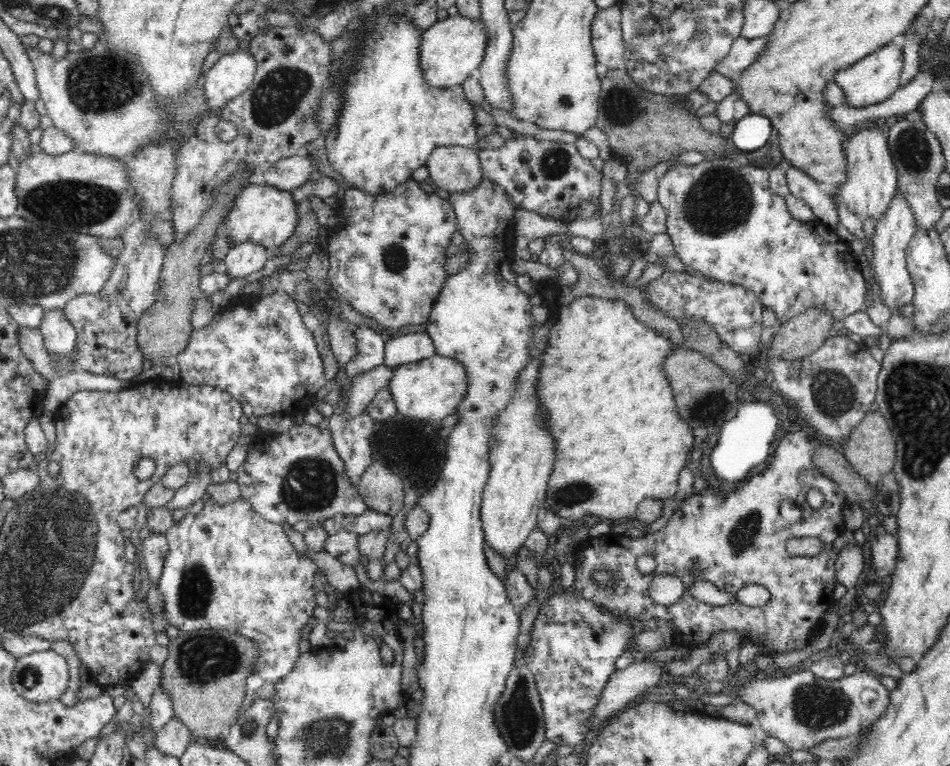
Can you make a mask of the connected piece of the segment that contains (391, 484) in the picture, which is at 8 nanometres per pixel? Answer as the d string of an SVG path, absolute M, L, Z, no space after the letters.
M378 461L366 469L357 492L368 512L380 512L394 517L404 509L404 485L400 477Z

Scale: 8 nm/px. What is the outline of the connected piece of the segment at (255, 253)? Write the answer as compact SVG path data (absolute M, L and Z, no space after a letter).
M252 242L234 245L224 258L226 273L231 280L244 279L264 268L267 253L262 245Z

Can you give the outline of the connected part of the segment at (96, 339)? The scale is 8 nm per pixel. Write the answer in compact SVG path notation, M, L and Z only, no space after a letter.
M146 213L128 226L122 236L124 247L104 287L96 294L75 296L63 308L77 332L75 370L131 382L142 372L144 360L138 351L137 337L139 322L155 303L165 259L162 243L148 237L148 226Z

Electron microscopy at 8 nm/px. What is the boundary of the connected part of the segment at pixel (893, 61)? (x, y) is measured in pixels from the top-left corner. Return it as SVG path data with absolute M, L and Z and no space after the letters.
M896 40L877 49L868 57L862 58L852 67L846 68L836 76L835 82L846 95L847 104L862 108L873 104L880 104L890 98L900 89L900 76L903 74L904 56L903 48L898 47Z

